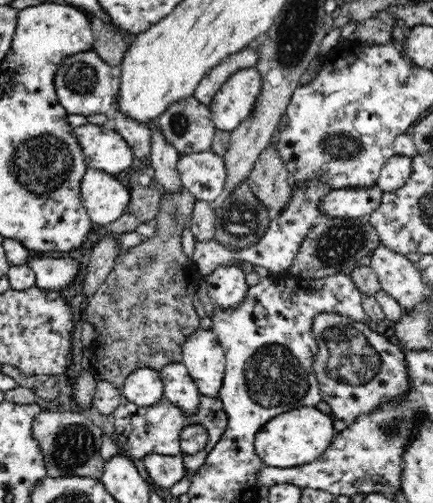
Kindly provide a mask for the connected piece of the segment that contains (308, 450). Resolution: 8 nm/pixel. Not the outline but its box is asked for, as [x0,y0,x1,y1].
[254,407,336,467]

